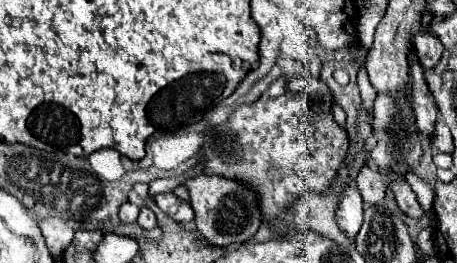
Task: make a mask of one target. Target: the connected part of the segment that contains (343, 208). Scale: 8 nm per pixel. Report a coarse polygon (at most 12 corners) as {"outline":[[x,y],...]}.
{"outline":[[346,189],[336,225],[350,241],[362,225],[362,199]]}

